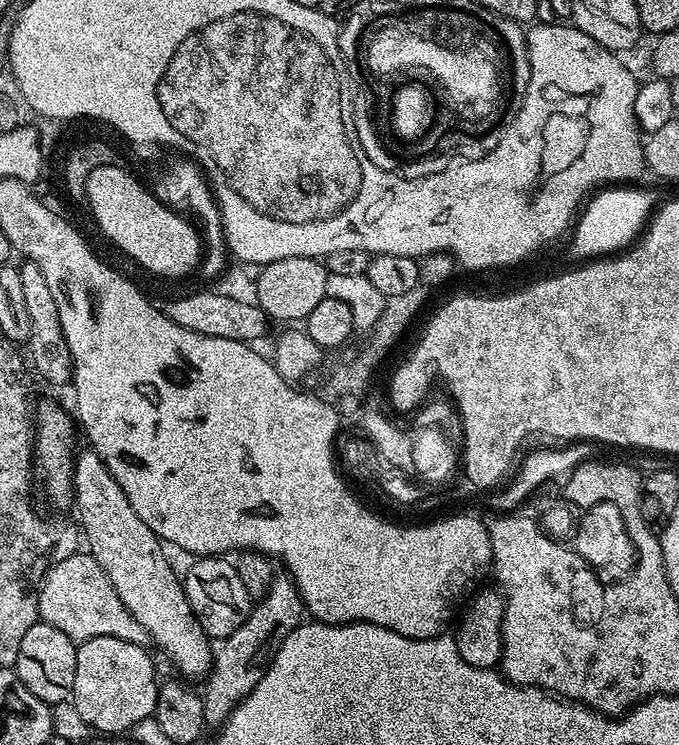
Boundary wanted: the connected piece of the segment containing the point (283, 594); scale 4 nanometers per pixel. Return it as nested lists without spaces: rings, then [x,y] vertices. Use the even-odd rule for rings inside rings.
[[[276,574],[269,592],[252,605],[252,613],[225,640],[219,641],[212,658],[212,667],[206,677],[208,689],[203,689],[204,722],[209,729],[219,729],[228,716],[262,682],[266,670],[272,665],[276,651],[299,624],[305,623],[306,609],[300,592],[291,576]]]

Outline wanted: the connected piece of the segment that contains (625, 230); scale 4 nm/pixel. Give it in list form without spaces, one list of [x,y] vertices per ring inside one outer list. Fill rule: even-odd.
[[[608,186],[597,191],[584,205],[577,217],[572,230],[572,242],[568,248],[569,256],[574,262],[584,262],[589,259],[601,259],[630,248],[647,227],[653,212],[657,209],[661,198],[654,190],[636,188],[640,186]]]

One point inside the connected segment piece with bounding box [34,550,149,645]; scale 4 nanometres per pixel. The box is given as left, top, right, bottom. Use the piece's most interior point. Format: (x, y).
(76, 597)

